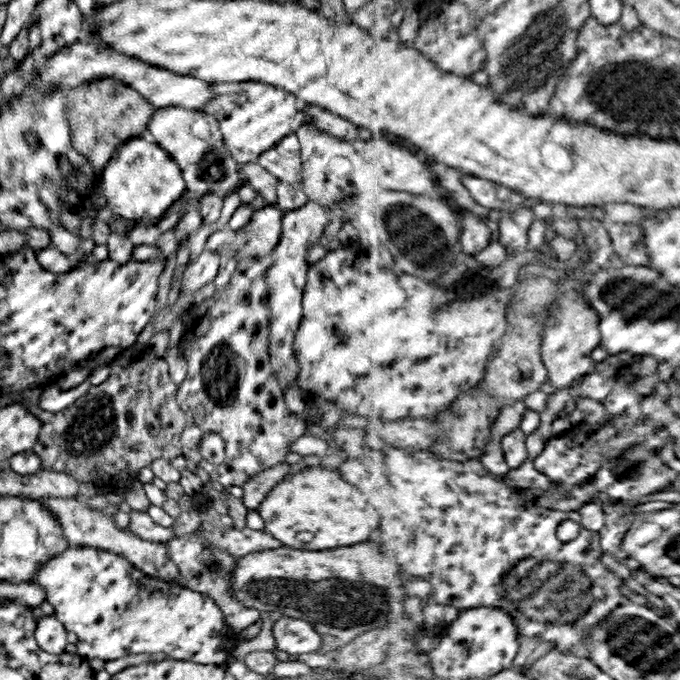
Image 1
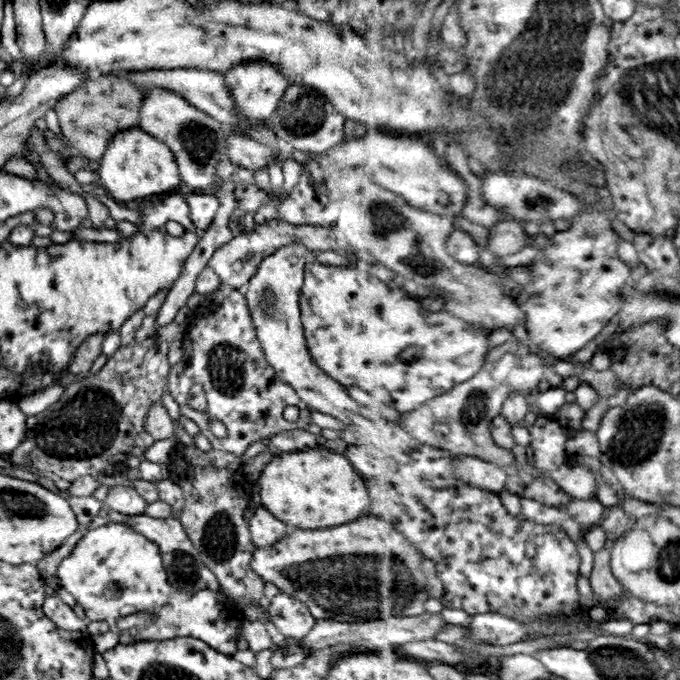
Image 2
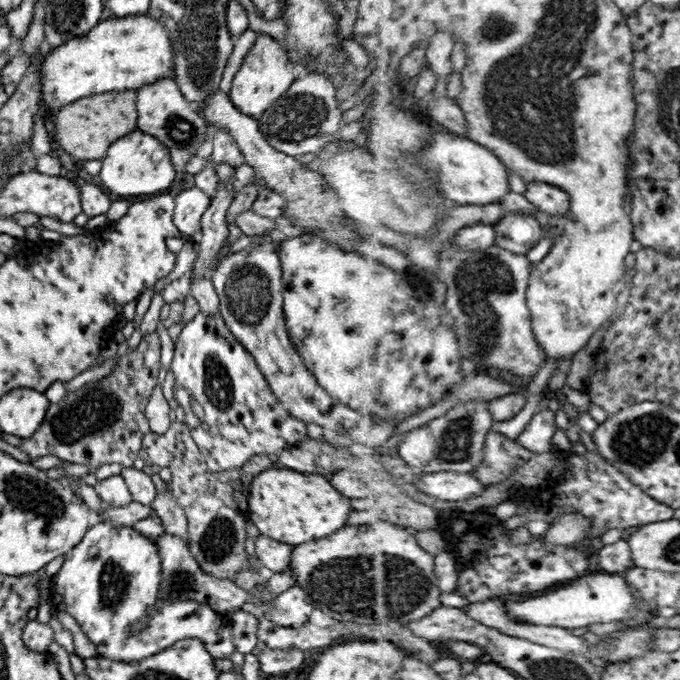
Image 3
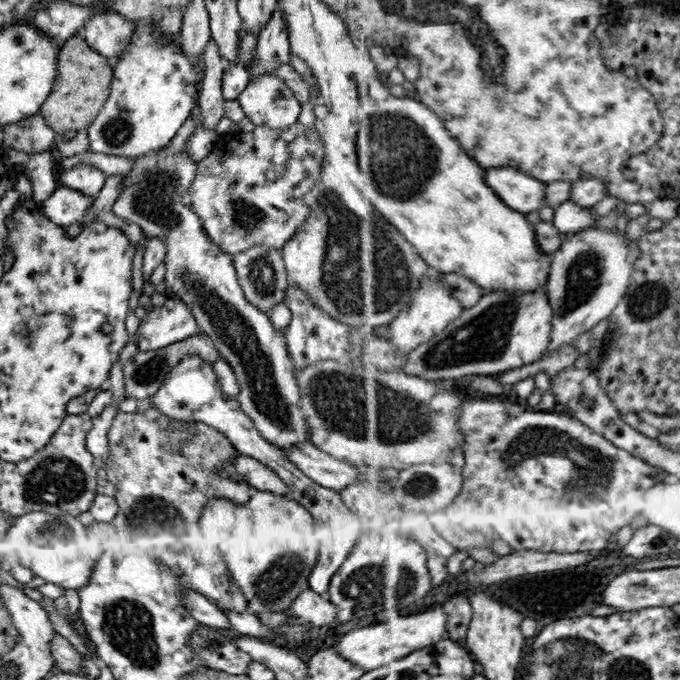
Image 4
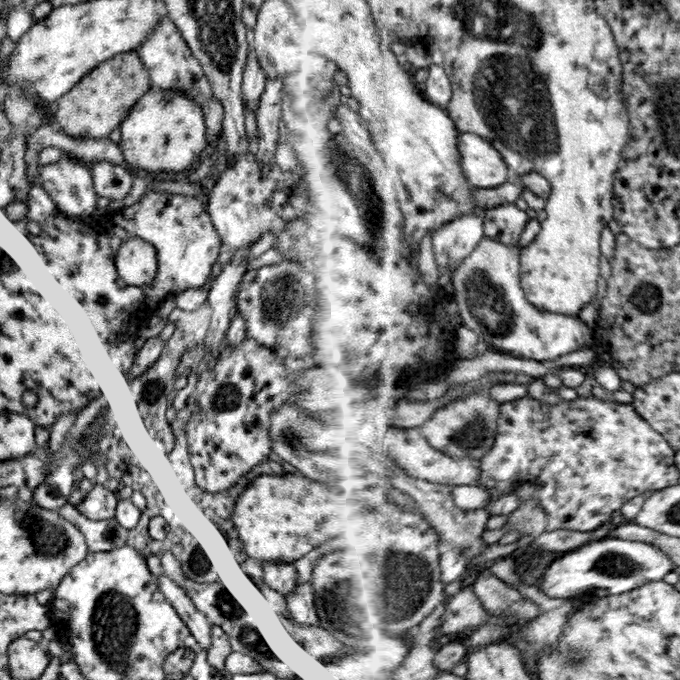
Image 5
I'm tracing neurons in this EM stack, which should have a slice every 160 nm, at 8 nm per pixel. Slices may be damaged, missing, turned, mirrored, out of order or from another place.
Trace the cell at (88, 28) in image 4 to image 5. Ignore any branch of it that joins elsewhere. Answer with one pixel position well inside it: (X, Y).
(171, 67)

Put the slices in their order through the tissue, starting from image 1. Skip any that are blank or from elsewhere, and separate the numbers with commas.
1, 2, 3, 5, 4

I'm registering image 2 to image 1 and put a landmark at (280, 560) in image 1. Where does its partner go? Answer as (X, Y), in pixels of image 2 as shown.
(284, 538)

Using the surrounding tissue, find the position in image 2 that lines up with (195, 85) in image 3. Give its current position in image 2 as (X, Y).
(189, 65)

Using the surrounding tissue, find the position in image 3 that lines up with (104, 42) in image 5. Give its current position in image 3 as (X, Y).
(90, 71)

